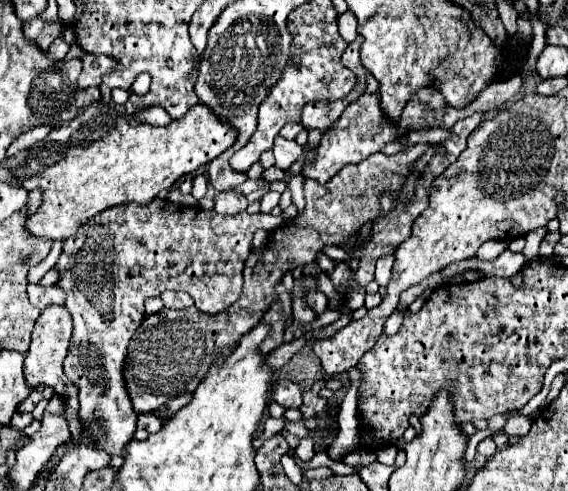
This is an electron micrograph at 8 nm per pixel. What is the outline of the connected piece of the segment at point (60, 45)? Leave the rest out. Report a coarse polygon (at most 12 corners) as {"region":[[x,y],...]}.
{"region":[[61,37],[49,47],[55,61],[63,59],[70,45]]}

